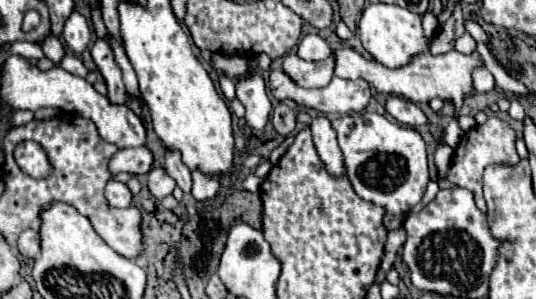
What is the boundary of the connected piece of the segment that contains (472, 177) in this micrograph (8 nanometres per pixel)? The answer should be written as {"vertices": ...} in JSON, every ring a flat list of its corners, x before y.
{"vertices":[[487,121,483,125,477,125,475,129,467,131,455,153,453,153,453,159,451,159,451,169,447,173,447,179,457,185,457,187,465,187,469,191,473,191,475,195,475,203,481,211,487,211,487,205,485,205,485,199,483,199,483,191,481,191,481,175,483,175,483,169,491,163,507,163,507,165,515,165,519,161,519,155,515,151,515,131,503,123,503,121]]}

